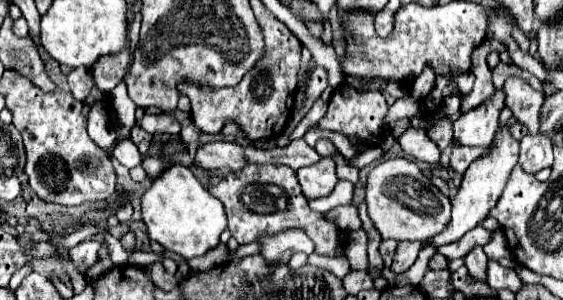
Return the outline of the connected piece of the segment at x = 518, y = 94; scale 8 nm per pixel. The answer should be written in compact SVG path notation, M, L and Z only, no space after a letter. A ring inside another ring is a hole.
M508 77L504 83L506 107L512 111L516 121L528 127L532 135L540 131L540 109L544 105L544 95L532 89L522 77Z

